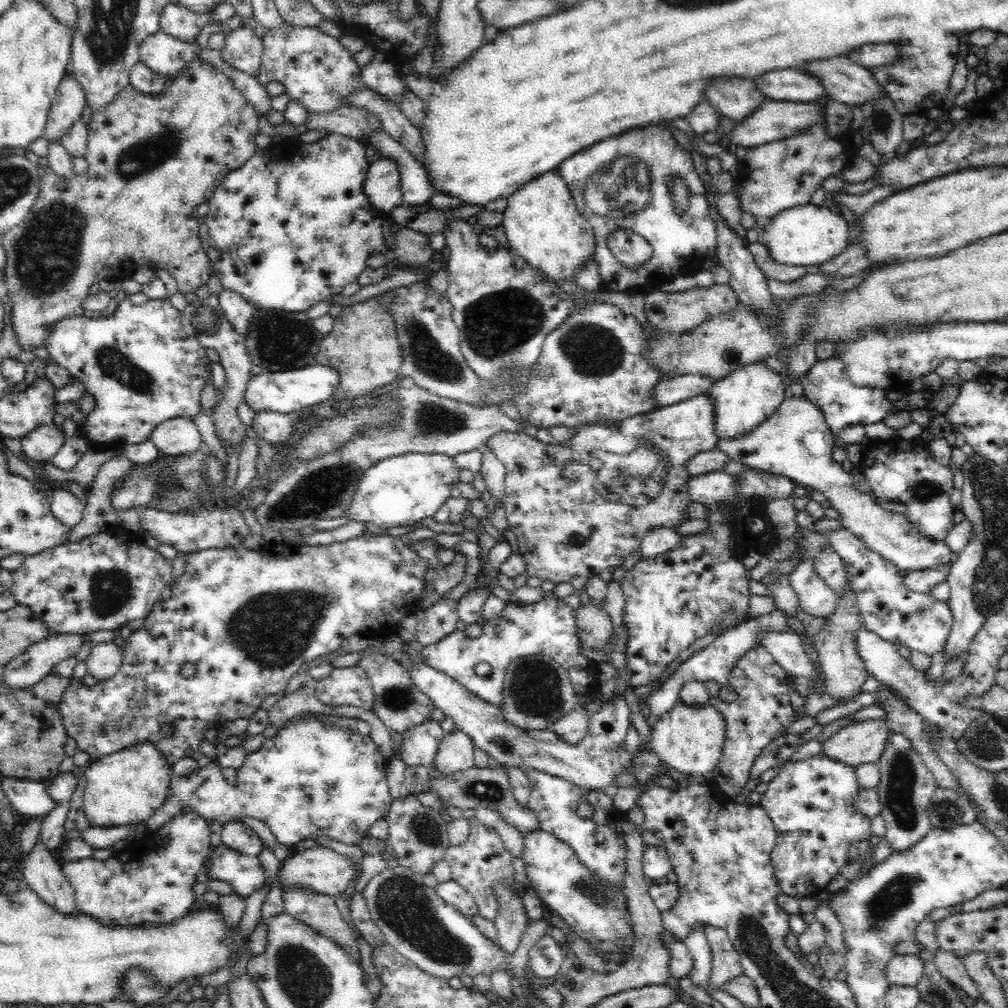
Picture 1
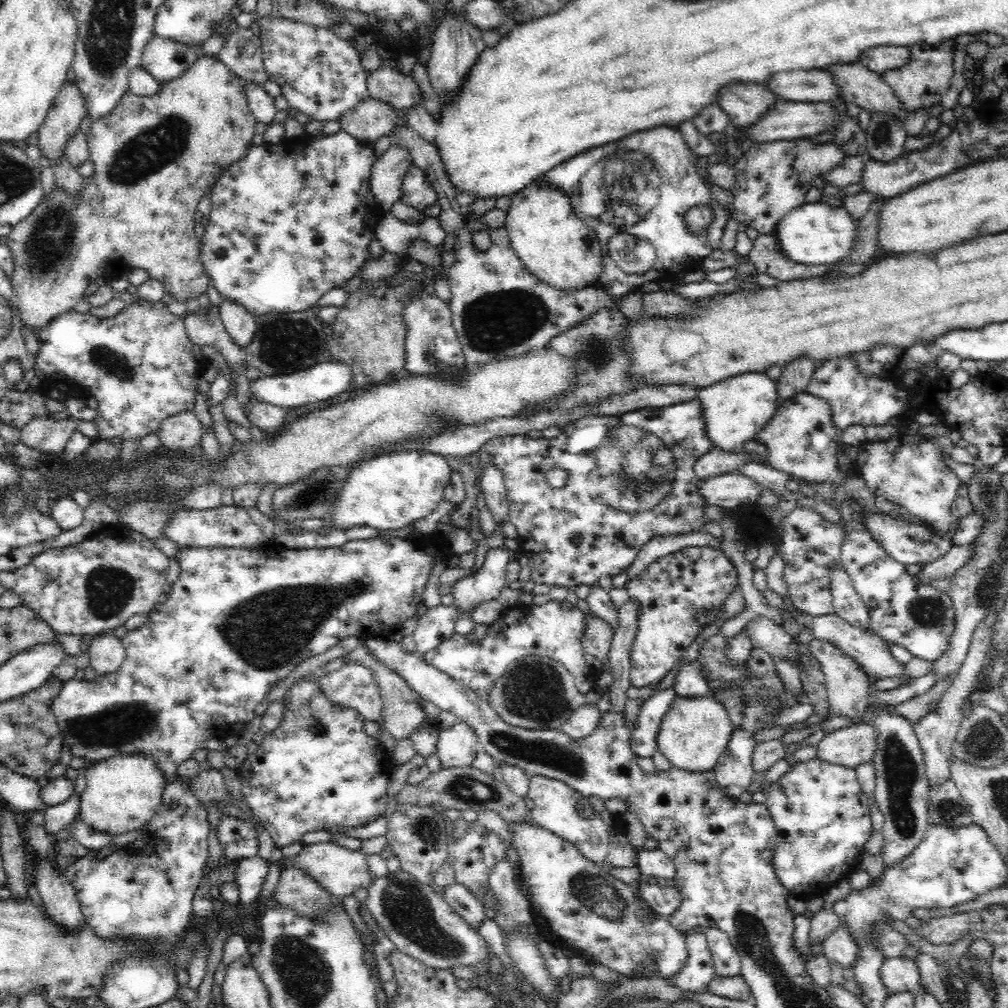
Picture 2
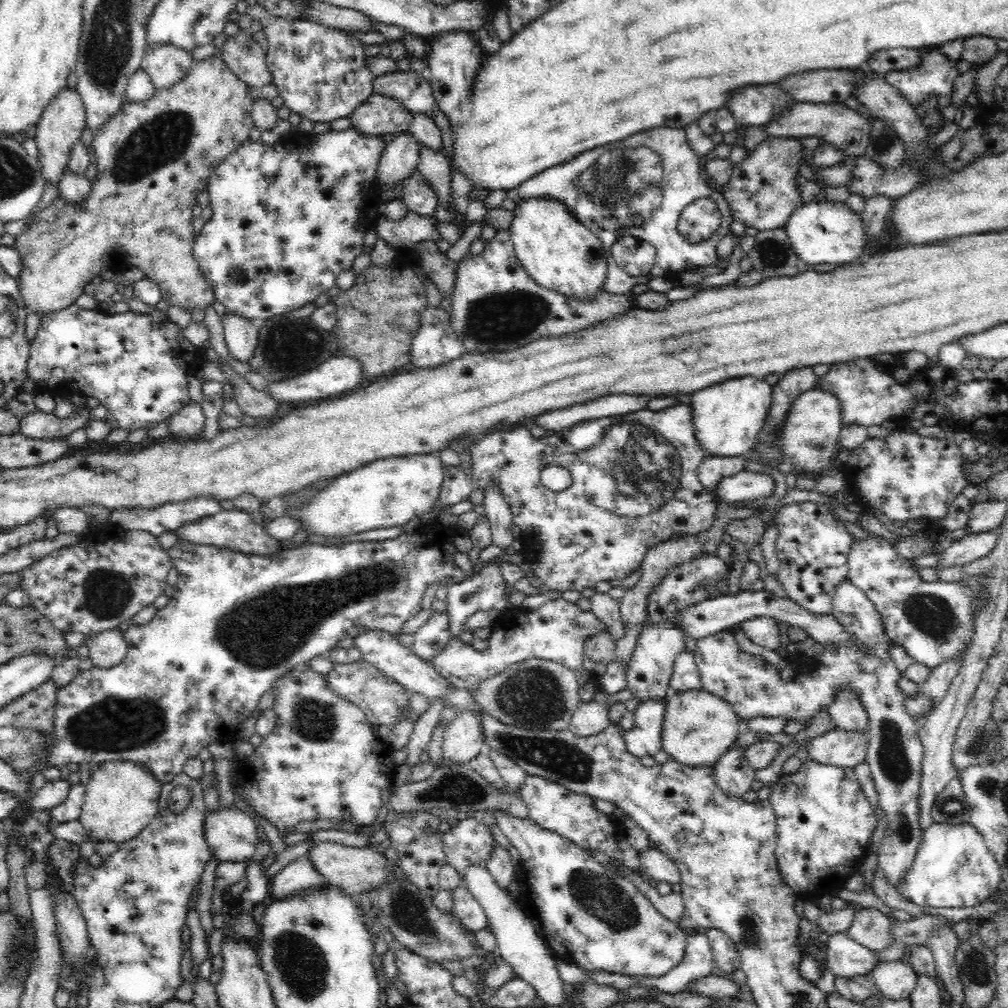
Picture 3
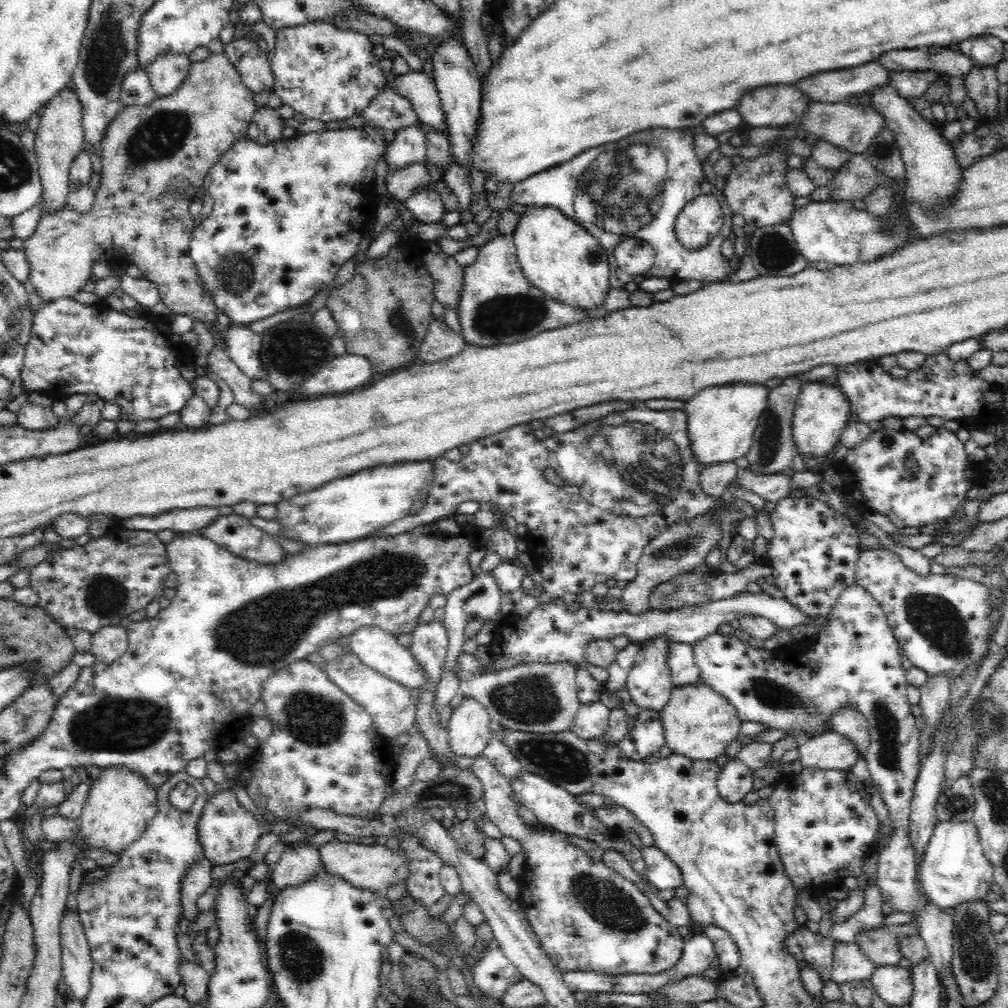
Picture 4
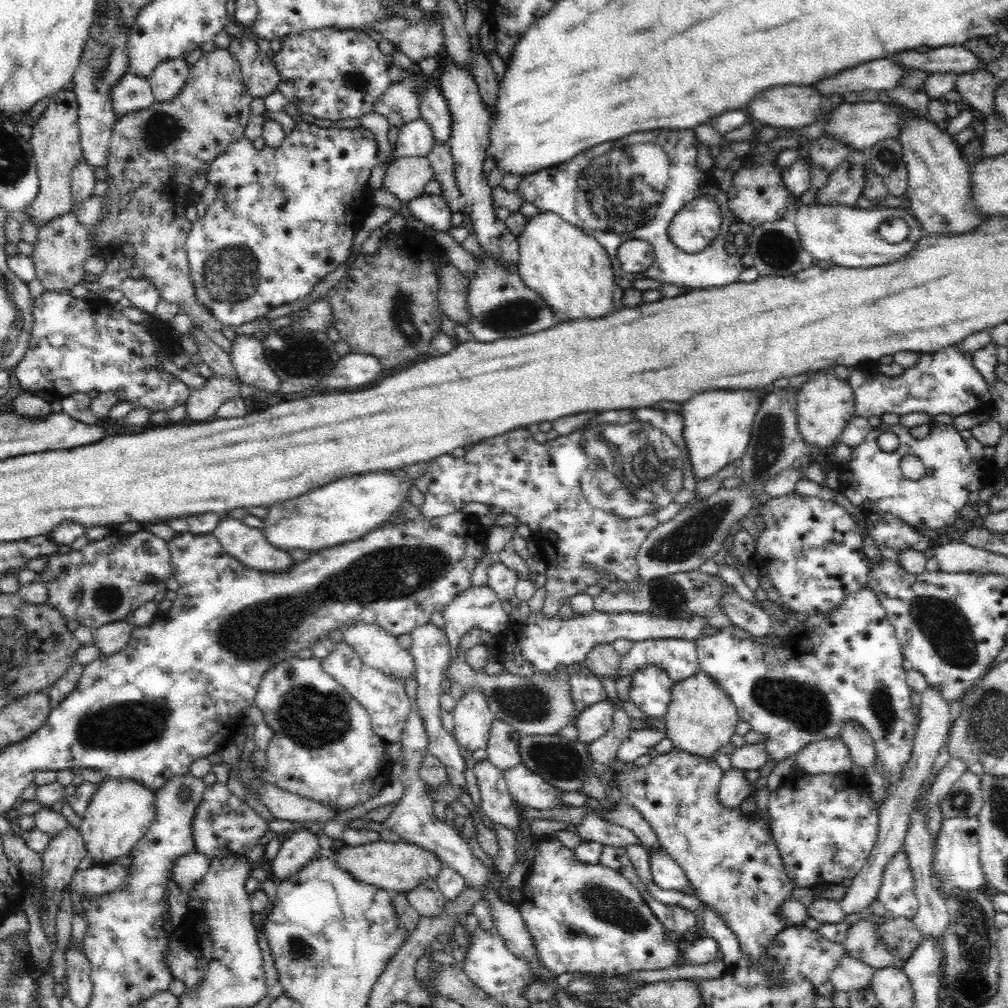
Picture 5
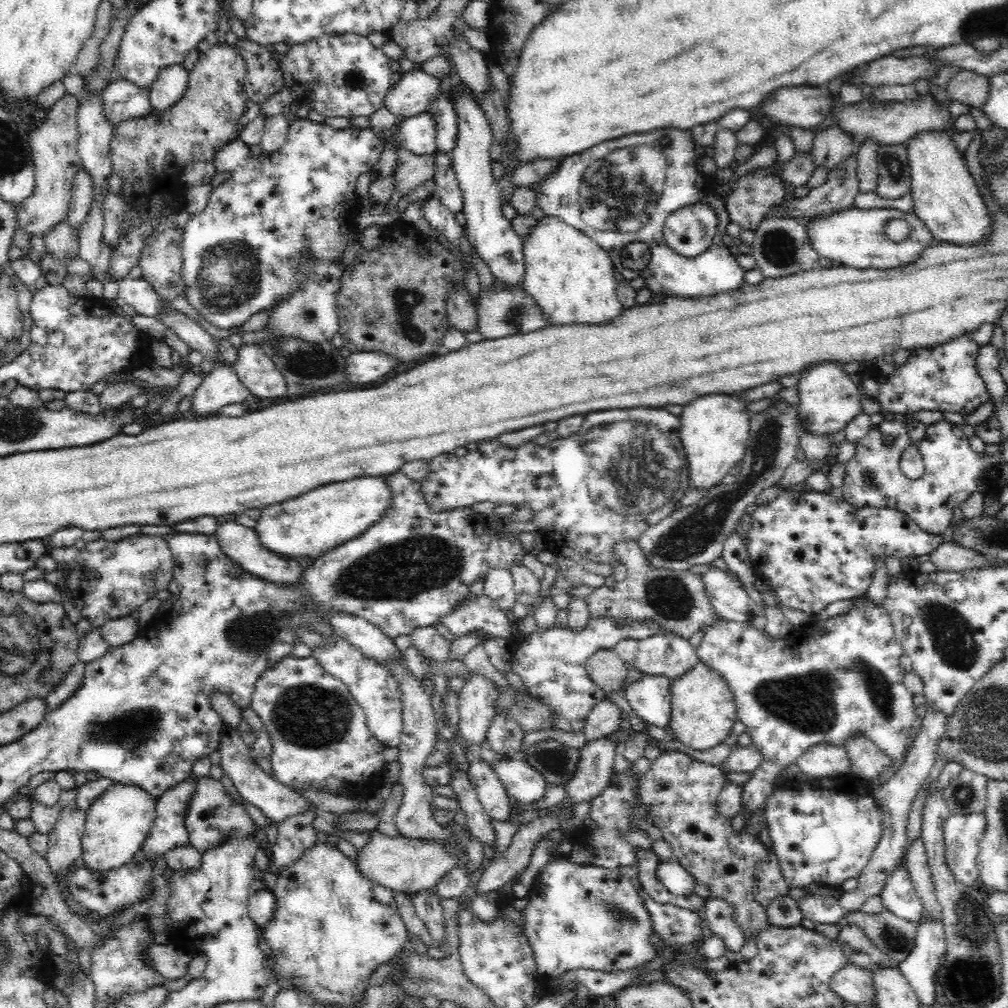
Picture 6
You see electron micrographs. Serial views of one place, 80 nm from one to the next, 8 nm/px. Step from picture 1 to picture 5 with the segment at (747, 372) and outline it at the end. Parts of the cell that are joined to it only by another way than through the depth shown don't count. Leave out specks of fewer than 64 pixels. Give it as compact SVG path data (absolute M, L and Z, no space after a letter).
M706 390L685 401L680 409L684 417L683 435L697 481L707 481L726 464L742 458L748 448L752 425L764 395L755 390Z

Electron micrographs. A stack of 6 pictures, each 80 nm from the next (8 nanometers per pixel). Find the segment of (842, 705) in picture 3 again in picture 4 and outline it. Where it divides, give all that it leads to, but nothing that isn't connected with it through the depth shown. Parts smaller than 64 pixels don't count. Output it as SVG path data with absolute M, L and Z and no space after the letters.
M844 706L843 709L836 710L835 714L832 714L831 730L847 736L862 755L868 748L868 727L863 714L849 706Z

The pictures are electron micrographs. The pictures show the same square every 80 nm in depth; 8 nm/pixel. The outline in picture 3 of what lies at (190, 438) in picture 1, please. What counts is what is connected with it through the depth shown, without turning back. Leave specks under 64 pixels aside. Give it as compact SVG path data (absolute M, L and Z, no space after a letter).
M190 402L184 408L177 410L170 418L166 419L168 437L177 439L194 438L203 433L204 413L200 405Z

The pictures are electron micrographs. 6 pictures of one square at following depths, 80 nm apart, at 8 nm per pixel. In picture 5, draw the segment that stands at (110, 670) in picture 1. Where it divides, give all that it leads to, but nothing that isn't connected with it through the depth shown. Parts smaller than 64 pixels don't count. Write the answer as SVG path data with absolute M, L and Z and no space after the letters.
M116 621L104 624L93 631L93 644L99 651L100 658L125 651L130 640L132 623Z

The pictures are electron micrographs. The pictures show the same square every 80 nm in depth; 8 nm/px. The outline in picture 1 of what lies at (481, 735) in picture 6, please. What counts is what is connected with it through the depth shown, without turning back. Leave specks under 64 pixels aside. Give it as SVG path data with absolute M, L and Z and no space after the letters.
M460 729L446 732L433 760L435 776L447 777L455 772L470 770L475 766L475 748L472 739Z

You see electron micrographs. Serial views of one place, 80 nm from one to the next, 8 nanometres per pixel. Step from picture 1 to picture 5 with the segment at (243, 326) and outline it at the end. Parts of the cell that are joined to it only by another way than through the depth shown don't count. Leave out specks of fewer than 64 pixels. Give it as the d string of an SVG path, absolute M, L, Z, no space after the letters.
M236 334L230 340L228 352L232 364L244 385L252 384L266 392L276 392L280 379L266 362L263 341L250 334Z

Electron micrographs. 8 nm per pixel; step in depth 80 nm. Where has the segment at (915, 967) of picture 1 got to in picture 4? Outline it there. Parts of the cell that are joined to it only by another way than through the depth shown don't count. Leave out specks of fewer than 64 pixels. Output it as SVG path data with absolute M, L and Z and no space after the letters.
M900 965L878 966L872 973L874 991L888 1007L909 1005L913 994L911 969Z

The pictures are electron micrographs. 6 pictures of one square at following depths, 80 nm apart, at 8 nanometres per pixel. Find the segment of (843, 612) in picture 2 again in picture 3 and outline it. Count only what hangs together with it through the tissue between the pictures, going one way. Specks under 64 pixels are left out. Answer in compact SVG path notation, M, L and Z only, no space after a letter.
M845 579L836 586L831 615L849 633L850 642L824 643L818 668L796 665L796 670L776 670L772 664L764 663L764 659L740 652L738 642L726 631L699 639L693 656L703 689L728 702L739 718L745 720L784 717L786 721L793 718L796 722L806 722L818 708L831 704L841 688L848 688L857 695L869 714L870 734L865 761L872 772L879 808L884 812L886 822L882 845L877 852L877 866L884 870L888 882L898 888L923 839L924 830L919 825L923 746L916 721L904 709L907 696L896 685L902 673L888 655L893 645L884 633L880 613L863 591Z

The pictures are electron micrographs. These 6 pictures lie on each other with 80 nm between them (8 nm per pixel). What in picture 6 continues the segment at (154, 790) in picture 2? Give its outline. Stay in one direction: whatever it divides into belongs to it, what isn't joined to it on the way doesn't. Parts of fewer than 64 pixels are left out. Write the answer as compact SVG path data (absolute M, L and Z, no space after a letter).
M111 781L102 793L85 812L84 832L81 838L85 868L99 872L130 863L134 852L140 850L157 818L157 798L139 786Z

